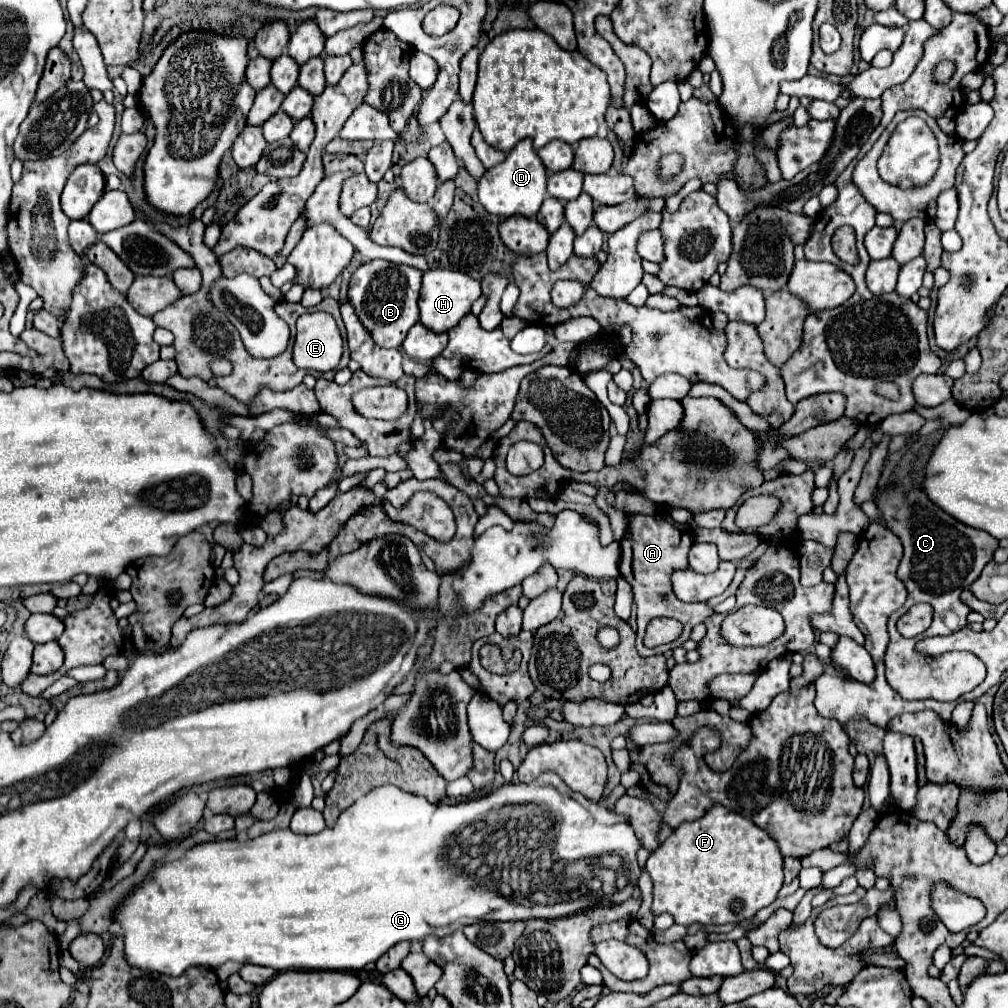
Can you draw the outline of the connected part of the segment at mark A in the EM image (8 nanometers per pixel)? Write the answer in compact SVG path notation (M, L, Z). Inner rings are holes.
M635 515L629 521L629 531L627 535L631 537L631 555L623 557L623 563L619 563L621 577L629 581L635 593L635 605L637 605L637 651L643 657L662 655L669 649L665 645L665 650L651 650L643 645L643 633L645 627L651 619L655 617L671 617L683 623L683 633L677 641L673 642L673 649L682 646L687 639L691 629L697 623L703 623L709 615L713 615L713 609L707 607L705 603L681 603L671 589L671 573L673 571L685 570L688 568L688 553L691 543L693 543L693 531L689 525L679 525L677 527L659 515Z

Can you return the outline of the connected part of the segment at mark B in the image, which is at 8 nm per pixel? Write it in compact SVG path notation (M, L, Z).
M373 259L365 265L361 265L349 281L349 303L355 309L355 315L365 325L367 333L373 337L375 345L379 347L401 347L407 331L419 321L419 307L417 297L421 289L421 277L423 273L407 267L397 265L383 259Z

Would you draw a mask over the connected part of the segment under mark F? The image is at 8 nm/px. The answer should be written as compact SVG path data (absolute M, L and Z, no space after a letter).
M715 805L699 821L683 823L677 831L649 855L647 873L653 879L653 905L651 913L661 915L669 913L679 925L729 925L743 919L751 919L759 909L771 905L777 899L777 893L783 885L783 855L775 841L759 829L753 821L747 821L743 815Z

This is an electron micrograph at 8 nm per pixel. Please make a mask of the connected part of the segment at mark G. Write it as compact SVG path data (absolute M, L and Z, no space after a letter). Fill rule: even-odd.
M545 771L535 781L527 783L509 783L495 789L491 795L481 799L463 801L455 805L435 805L425 797L415 793L407 793L395 785L381 785L371 793L359 797L351 807L347 807L335 827L327 827L313 835L297 835L291 829L275 829L271 833L263 833L257 839L247 841L211 841L195 845L185 857L165 863L153 873L153 883L141 883L133 889L133 893L125 899L125 903L117 909L115 921L123 927L125 937L125 959L129 965L139 967L149 973L161 973L179 977L187 967L203 965L203 967L219 967L227 961L237 963L253 963L265 965L275 971L283 969L363 969L367 963L377 961L387 949L397 945L399 941L415 941L425 939L427 935L445 937L463 929L465 925L477 921L527 921L527 919L559 919L573 915L577 911L595 909L595 907L613 907L627 901L637 887L637 881L643 869L637 865L637 851L641 849L641 841L631 829L629 817L617 815L603 803L593 803L591 811L587 811L579 801L571 795L563 797L559 791L559 783L563 783L555 773ZM515 841L521 841L517 847ZM499 875L507 879L497 881ZM499 883L507 885L503 891Z

